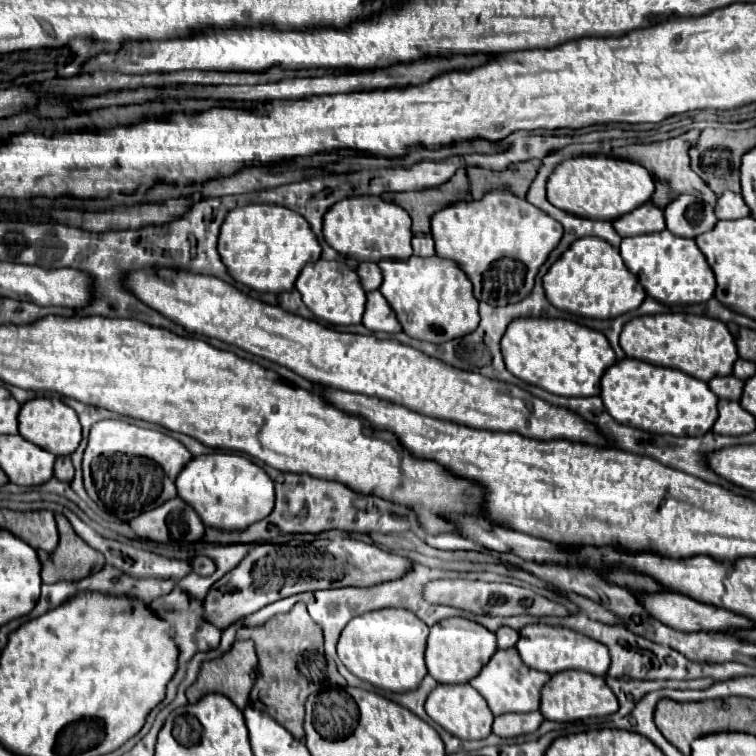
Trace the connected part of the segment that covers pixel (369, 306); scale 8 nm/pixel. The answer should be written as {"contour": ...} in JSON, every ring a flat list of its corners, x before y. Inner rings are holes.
{"contour":[[370,291,368,293,368,301,366,301,366,311,364,311,362,323,370,331,398,333,402,329,398,319,396,319,396,315,394,315,394,311,390,309,390,305,386,303,386,299,382,297,380,291]]}

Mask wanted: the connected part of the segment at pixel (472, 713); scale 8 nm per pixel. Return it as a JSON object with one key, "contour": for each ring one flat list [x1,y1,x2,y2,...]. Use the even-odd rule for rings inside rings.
{"contour":[[438,685,426,699,426,713,448,733,460,739,484,739,492,733,494,715,486,707,486,699,474,691,474,687,466,685]]}

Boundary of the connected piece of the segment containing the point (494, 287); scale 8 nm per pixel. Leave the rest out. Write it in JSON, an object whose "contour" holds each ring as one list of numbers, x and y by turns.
{"contour":[[490,191,480,201,460,201,438,211,432,217,432,237,436,243,436,255,456,261,470,277,478,301,504,307,530,295,538,269,562,239,562,225,510,191]]}

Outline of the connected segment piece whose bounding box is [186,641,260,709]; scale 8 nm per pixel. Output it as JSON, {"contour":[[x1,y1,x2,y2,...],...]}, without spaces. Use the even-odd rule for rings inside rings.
{"contour":[[236,641,226,655,222,655,222,657,218,657,214,661,206,661,202,665,200,677,186,691,186,697,188,697,190,703,198,703,208,693,220,693,220,695,226,695,236,707,244,709,248,705,250,689,252,689,258,673,260,671,258,671,258,657,256,657,256,651,254,651,254,643,252,641]]}

